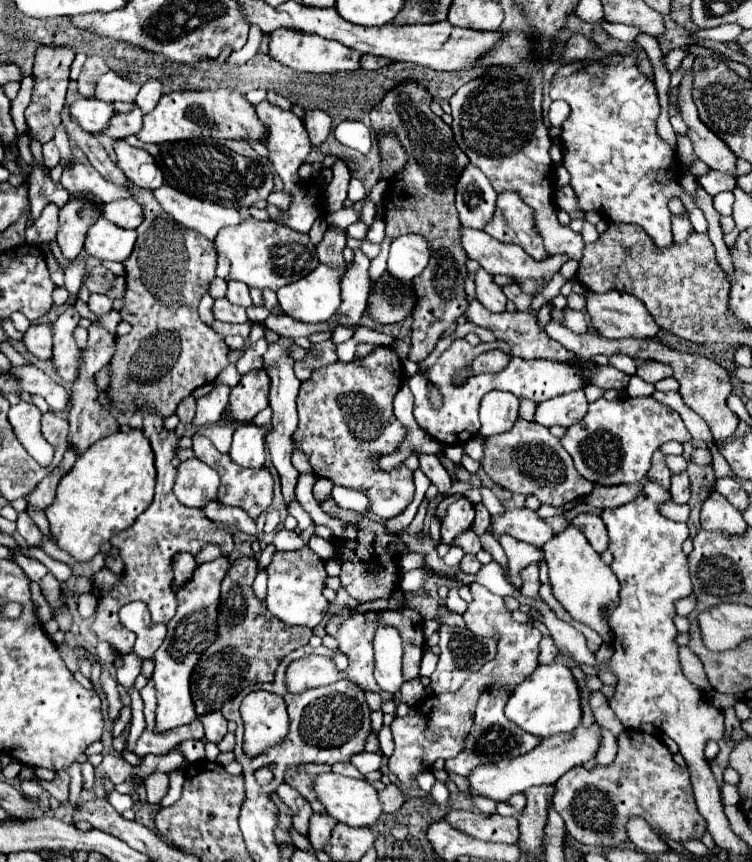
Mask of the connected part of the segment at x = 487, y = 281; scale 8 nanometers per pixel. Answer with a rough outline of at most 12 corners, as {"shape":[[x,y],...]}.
{"shape":[[489,272],[475,274],[477,300],[491,312],[505,310],[505,294]]}

